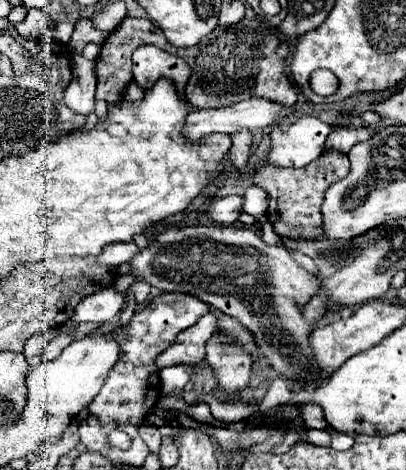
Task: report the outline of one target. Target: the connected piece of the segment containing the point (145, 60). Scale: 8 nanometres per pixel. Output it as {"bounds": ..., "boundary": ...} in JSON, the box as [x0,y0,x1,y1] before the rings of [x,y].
{"bounds":[133,46,189,100],"boundary":[[[141,46],[133,54],[133,78],[141,90],[151,90],[159,78],[175,84],[177,96],[185,100],[185,84],[189,80],[189,66],[183,58],[173,56],[157,46]]]}

